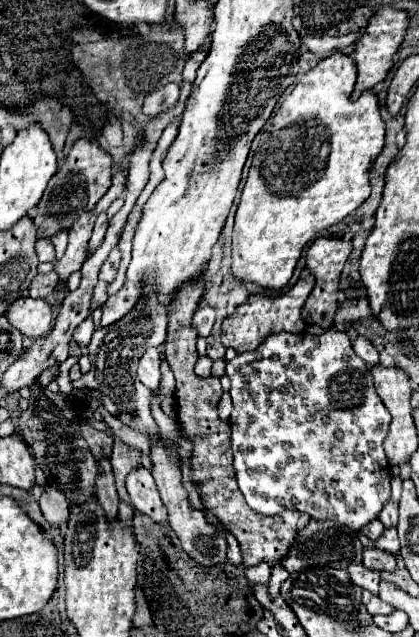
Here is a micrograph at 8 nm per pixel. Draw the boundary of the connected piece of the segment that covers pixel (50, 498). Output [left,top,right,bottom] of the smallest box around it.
[40,484,70,524]

